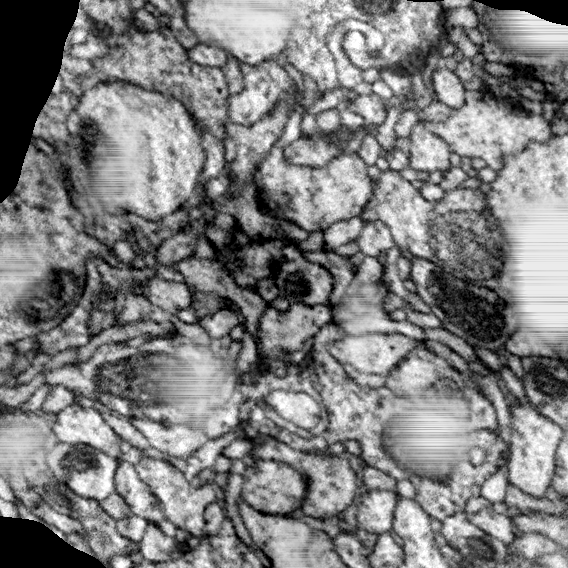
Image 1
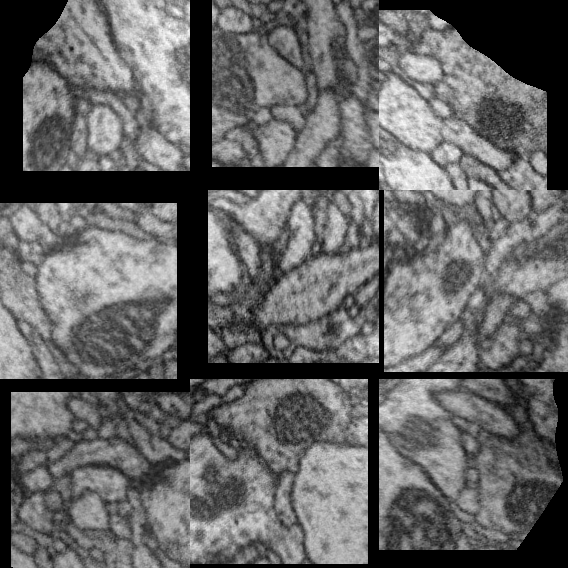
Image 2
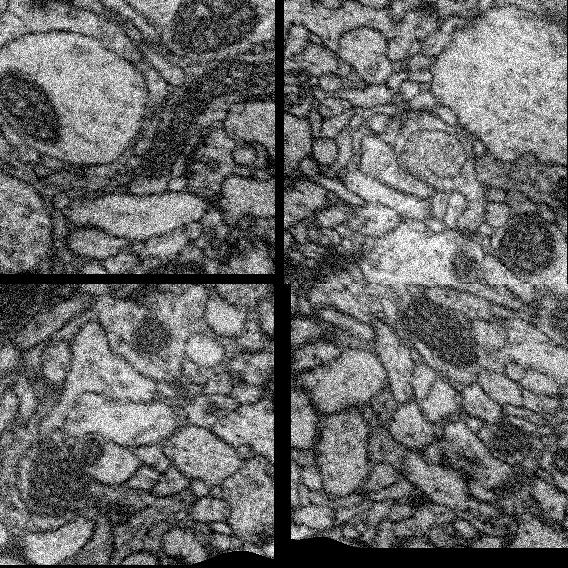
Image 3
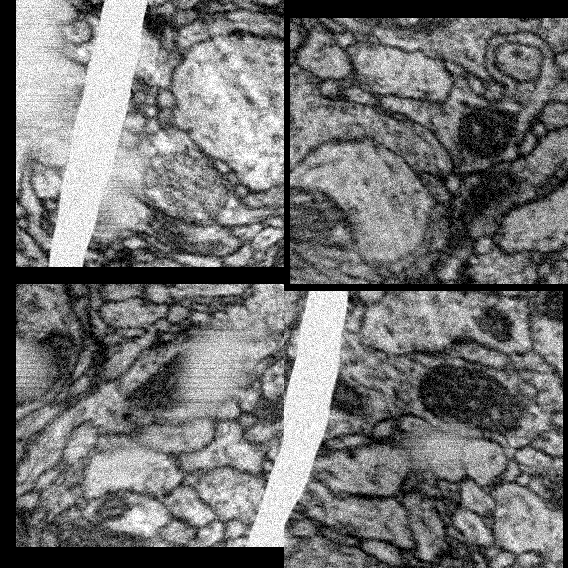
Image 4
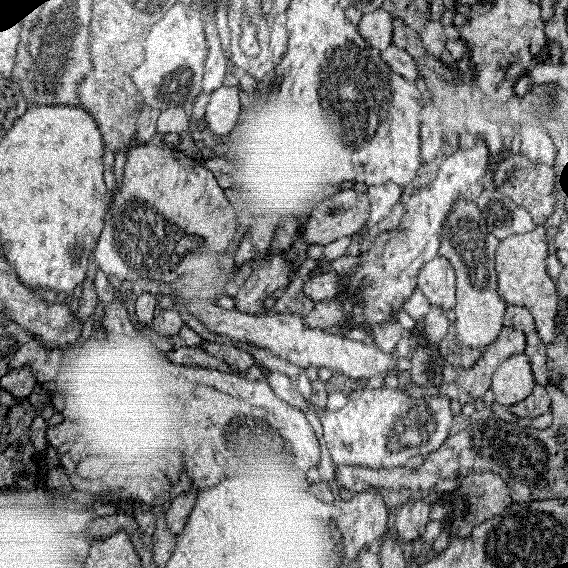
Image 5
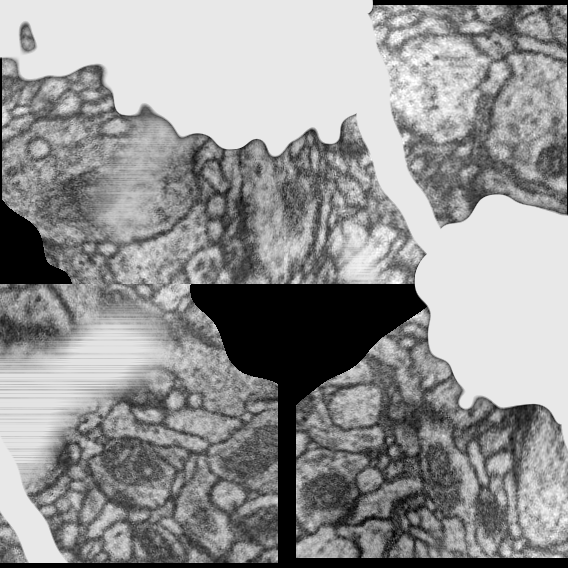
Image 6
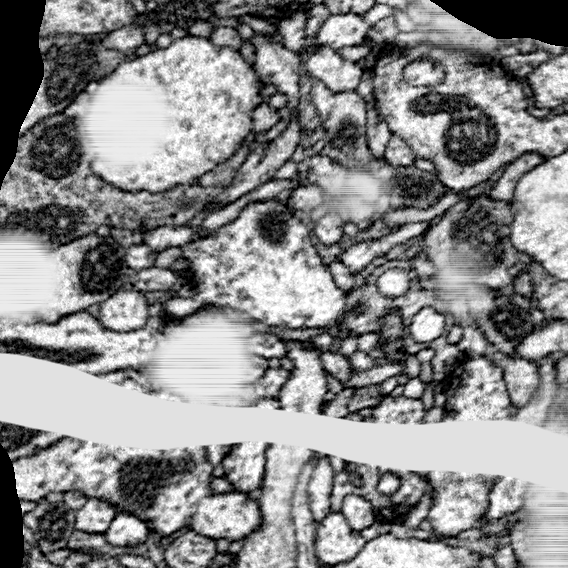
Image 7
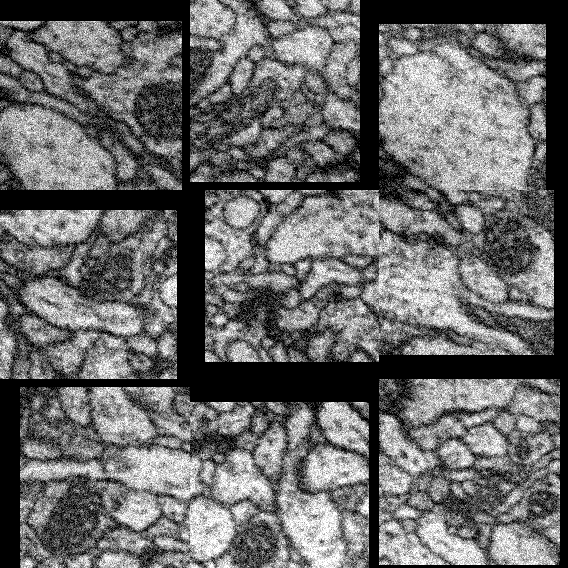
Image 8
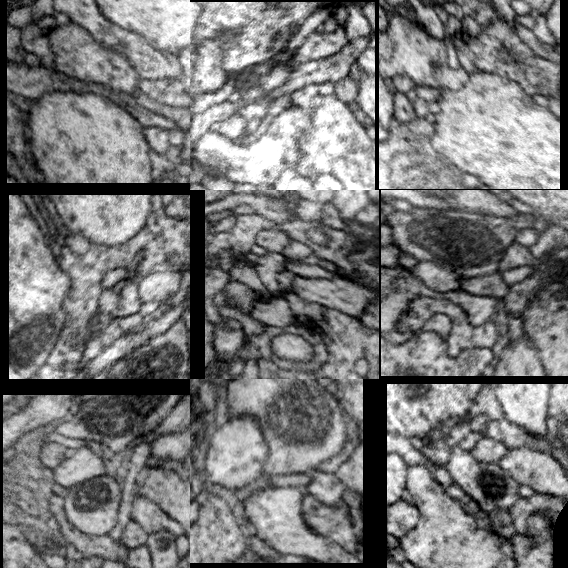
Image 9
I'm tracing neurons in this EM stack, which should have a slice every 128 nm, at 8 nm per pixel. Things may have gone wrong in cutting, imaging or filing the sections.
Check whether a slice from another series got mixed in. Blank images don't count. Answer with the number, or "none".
6

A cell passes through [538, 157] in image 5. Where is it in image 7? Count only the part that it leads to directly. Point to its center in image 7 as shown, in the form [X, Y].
[268, 555]

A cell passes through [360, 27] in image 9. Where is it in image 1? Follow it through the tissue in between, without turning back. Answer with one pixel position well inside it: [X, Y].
[406, 122]

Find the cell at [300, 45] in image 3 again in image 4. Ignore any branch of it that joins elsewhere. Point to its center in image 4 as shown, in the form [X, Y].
[554, 115]

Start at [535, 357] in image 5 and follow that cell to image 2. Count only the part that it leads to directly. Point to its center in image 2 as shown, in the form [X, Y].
[473, 168]

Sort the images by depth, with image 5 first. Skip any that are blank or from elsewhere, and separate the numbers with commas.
5, 2, 7, 8, 3, 4, 1, 9

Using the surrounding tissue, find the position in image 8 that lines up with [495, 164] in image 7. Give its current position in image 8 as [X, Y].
[133, 134]

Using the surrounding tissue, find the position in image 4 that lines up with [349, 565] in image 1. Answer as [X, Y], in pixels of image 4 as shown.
[456, 527]

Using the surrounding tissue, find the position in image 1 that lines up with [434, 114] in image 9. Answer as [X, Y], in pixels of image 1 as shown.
[499, 183]

